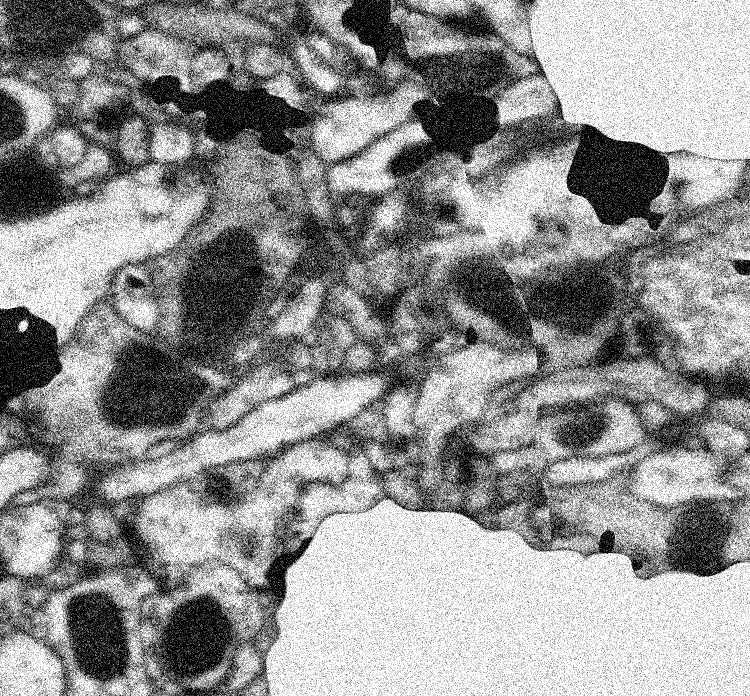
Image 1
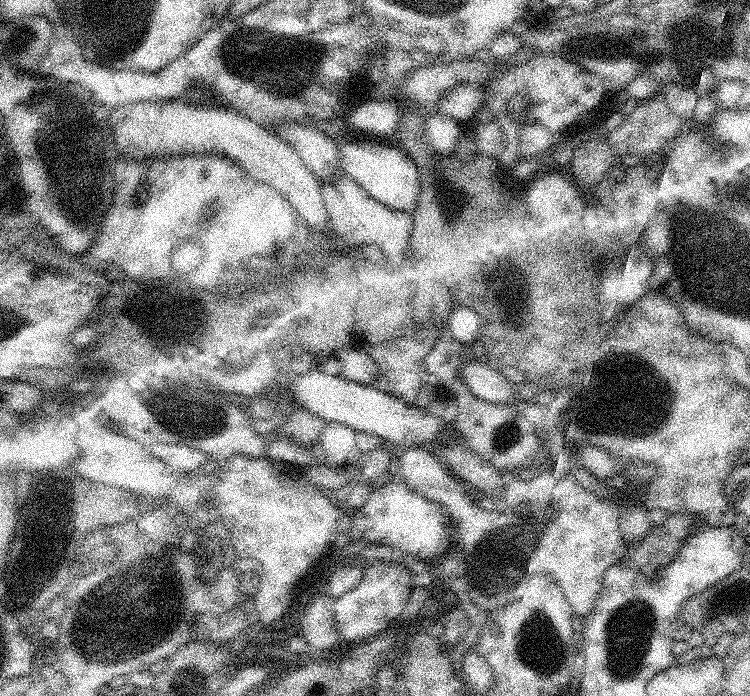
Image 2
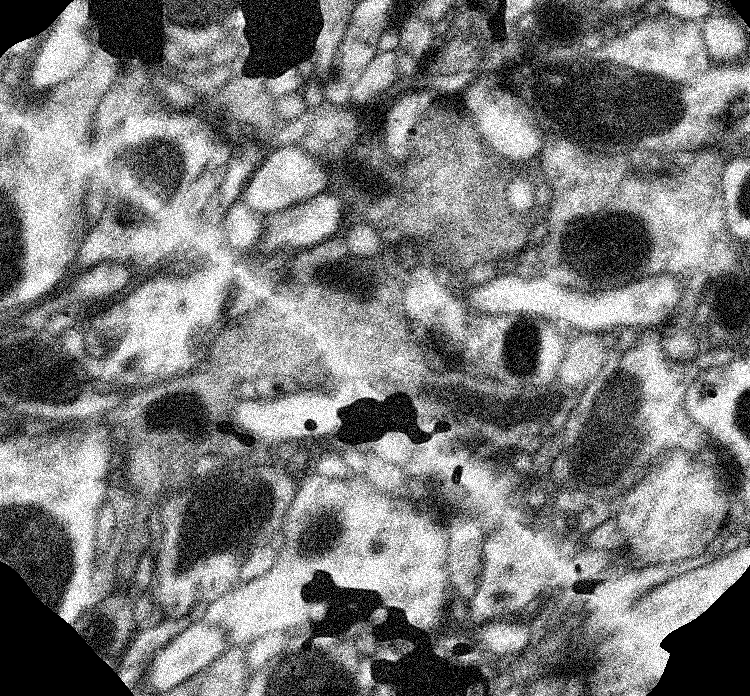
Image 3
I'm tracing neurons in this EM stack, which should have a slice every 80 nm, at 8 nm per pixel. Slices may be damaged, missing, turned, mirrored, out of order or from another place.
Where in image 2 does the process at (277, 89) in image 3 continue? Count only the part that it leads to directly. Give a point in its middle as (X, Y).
(462, 104)

